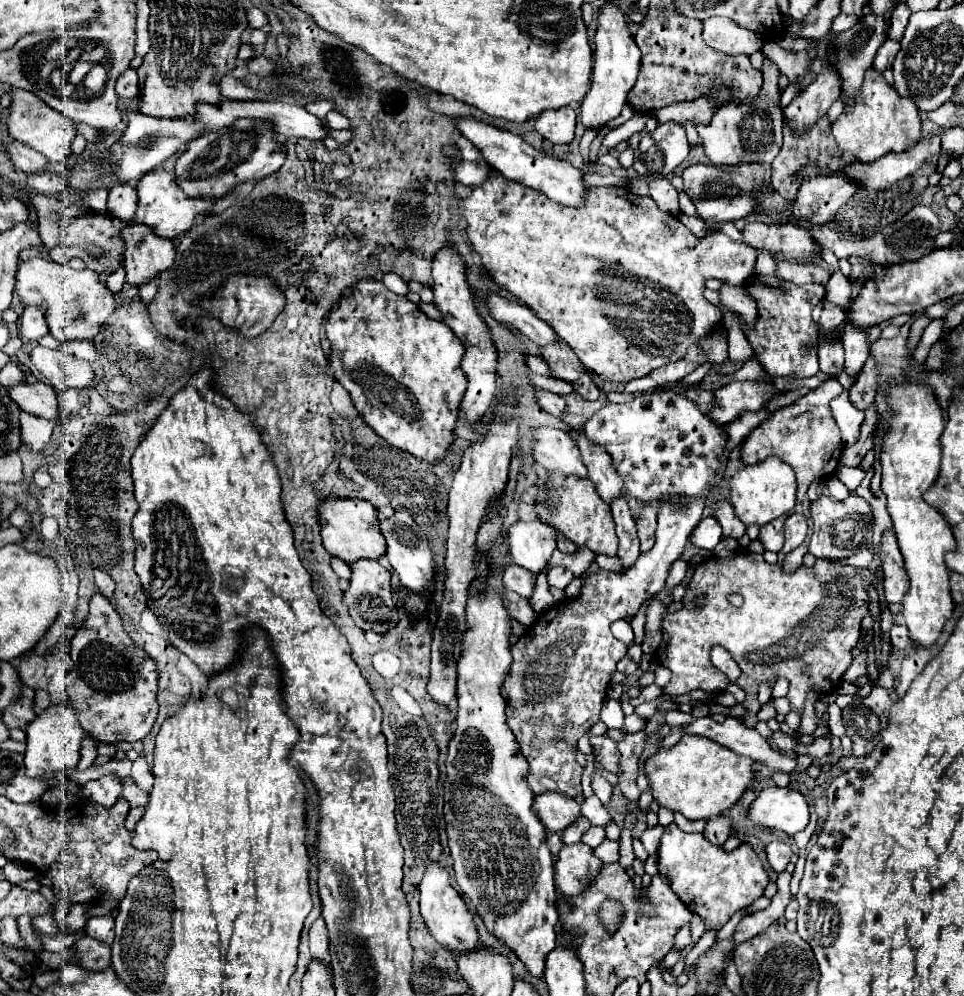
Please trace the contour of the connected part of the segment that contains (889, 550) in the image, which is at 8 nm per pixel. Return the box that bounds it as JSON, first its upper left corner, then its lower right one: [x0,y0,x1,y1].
[879,531,907,605]

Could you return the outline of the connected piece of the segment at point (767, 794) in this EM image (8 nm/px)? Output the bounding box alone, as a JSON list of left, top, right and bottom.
[749,787,809,835]

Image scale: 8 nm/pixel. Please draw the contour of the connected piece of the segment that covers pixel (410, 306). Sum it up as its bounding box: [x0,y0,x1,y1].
[325,281,467,463]

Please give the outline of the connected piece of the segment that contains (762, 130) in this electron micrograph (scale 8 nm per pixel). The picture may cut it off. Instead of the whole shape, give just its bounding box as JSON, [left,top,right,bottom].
[697,57,783,165]

